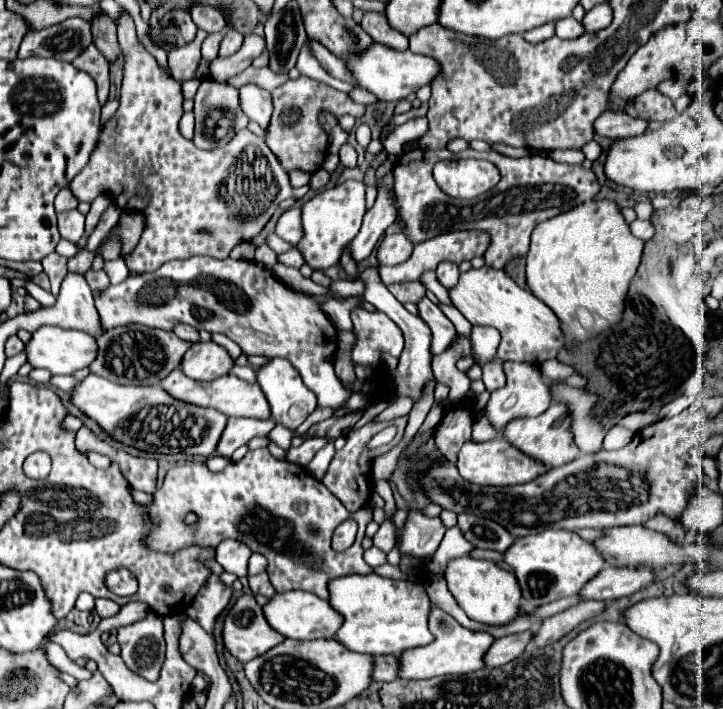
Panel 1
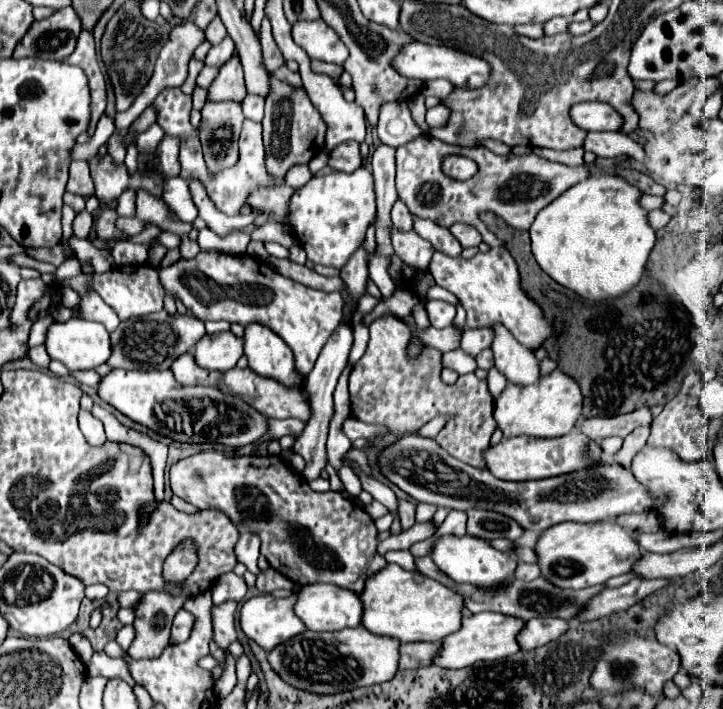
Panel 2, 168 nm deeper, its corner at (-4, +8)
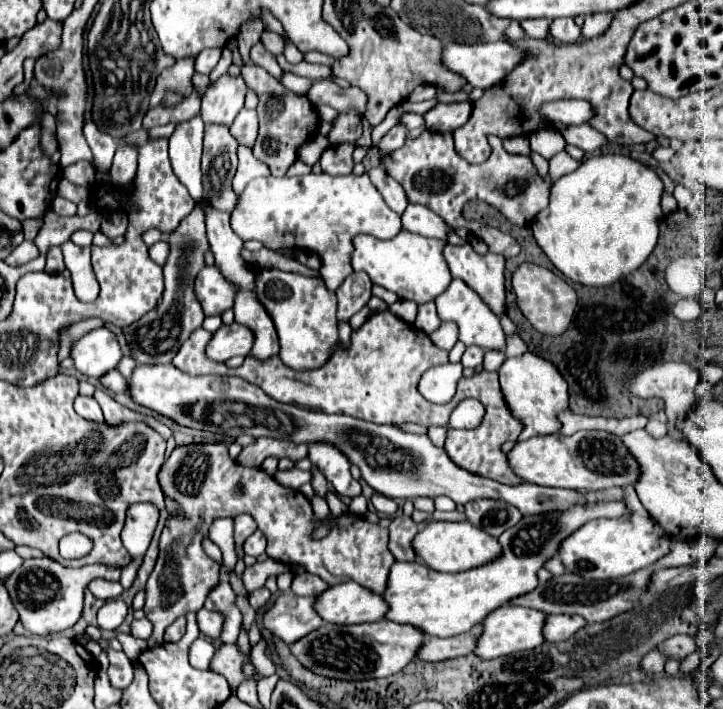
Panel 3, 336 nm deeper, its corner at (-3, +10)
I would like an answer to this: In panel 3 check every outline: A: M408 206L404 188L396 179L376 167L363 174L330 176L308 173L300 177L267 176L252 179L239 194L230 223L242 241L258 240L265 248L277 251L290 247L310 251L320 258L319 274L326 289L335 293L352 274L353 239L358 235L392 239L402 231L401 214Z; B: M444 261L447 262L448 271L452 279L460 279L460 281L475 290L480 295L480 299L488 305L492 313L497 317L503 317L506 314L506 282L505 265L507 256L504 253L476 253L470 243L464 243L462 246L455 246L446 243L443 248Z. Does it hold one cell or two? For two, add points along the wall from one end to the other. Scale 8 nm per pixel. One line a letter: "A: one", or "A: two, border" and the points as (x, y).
A: two, border (369, 171), (369, 180), (383, 201), (400, 215)
B: one

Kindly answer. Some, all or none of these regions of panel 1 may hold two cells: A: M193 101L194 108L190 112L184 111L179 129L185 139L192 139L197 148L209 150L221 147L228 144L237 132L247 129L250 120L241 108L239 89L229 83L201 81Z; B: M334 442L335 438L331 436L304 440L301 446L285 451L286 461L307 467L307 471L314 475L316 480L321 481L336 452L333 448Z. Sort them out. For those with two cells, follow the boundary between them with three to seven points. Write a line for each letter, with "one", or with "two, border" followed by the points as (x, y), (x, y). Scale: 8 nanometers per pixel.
A: two, border (192, 110), (193, 125), (192, 139)
B: two, border (324, 438), (324, 444), (308, 461), (307, 466)

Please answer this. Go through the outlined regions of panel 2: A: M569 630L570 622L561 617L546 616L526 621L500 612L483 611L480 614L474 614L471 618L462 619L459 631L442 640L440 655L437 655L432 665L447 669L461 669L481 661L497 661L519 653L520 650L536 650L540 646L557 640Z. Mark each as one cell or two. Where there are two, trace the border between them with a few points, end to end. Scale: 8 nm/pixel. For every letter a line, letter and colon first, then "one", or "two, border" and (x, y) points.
A: two, border (526, 621), (525, 627), (516, 638), (520, 649)

